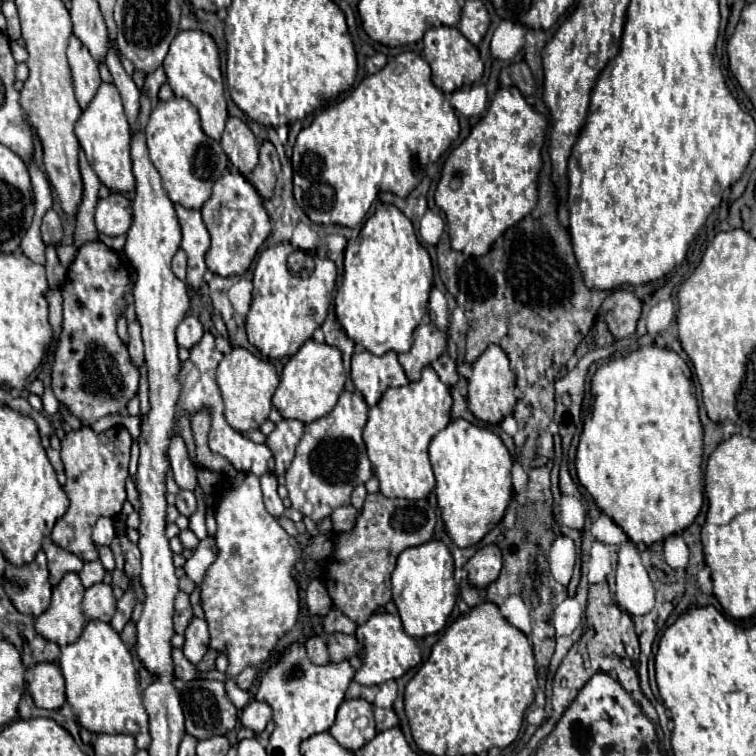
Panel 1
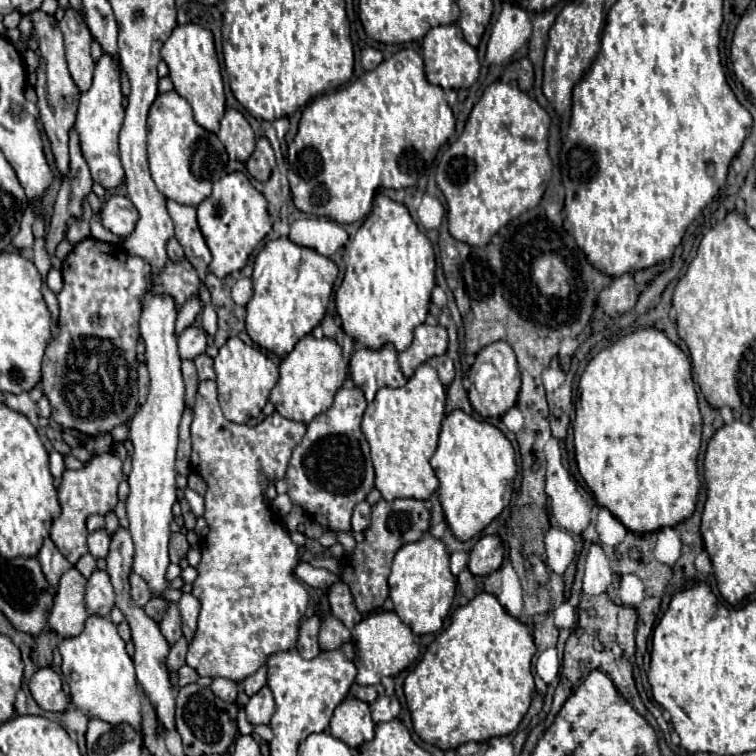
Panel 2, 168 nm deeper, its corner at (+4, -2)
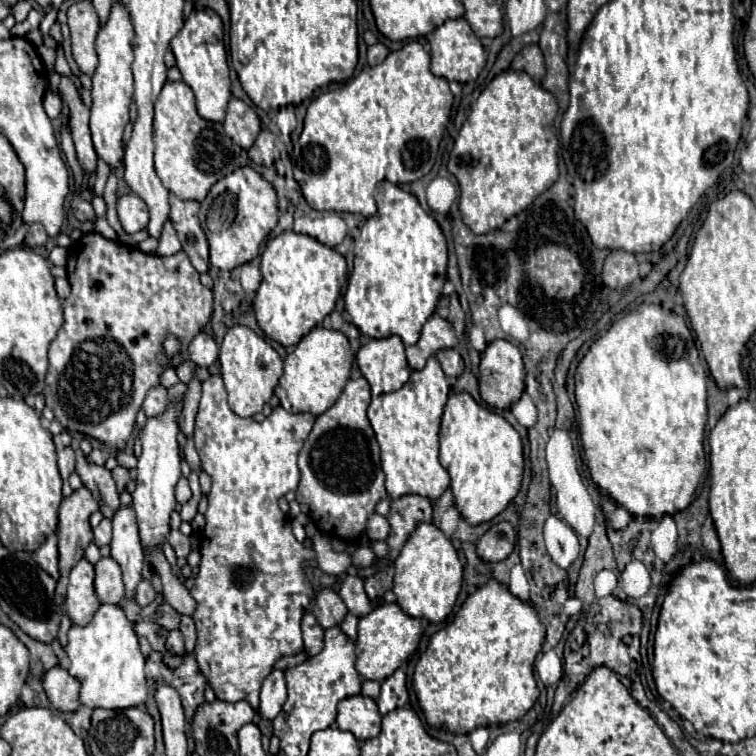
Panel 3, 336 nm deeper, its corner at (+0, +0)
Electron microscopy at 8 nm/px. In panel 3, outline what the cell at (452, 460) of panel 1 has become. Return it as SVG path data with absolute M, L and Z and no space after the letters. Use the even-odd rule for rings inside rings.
M469 393L451 395L441 421L439 463L451 475L455 507L469 525L491 521L519 493L523 445L519 433L497 413L481 407Z

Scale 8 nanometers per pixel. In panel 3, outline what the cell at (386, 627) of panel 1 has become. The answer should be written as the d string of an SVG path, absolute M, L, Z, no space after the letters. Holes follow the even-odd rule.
M385 603L373 609L367 617L359 619L359 639L355 645L357 671L363 679L383 681L399 669L415 651L421 639L421 621L405 615L397 603Z

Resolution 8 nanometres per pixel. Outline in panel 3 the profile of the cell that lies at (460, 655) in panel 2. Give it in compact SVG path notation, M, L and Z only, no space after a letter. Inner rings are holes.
M489 579L461 605L455 619L437 631L425 653L421 655L413 673L413 691L423 709L429 727L443 727L455 735L467 735L477 727L501 727L511 721L519 721L537 701L539 691L533 675L533 661L543 647L545 627L541 625L537 611L513 597L507 587Z

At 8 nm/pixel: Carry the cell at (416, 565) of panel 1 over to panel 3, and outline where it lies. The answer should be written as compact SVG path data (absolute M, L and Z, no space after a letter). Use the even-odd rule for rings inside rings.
M419 523L415 533L403 545L399 557L395 559L395 581L393 593L397 595L397 605L411 617L427 619L431 623L443 623L453 611L459 589L463 581L463 565L453 549L451 541L433 523Z

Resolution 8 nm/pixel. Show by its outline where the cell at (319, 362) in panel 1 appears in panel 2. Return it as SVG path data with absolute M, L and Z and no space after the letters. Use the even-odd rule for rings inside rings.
M305 335L295 345L295 349L281 361L279 373L281 377L271 389L269 401L283 417L309 423L313 417L325 413L331 407L335 393L341 389L347 378L348 364L347 361L343 363L342 350L335 339L315 339L313 335Z

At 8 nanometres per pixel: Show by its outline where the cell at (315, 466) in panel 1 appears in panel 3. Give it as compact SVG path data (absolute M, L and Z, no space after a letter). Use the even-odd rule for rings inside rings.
M363 377L351 379L335 405L317 417L301 453L299 453L299 469L301 481L297 487L297 501L309 505L309 517L315 521L317 529L329 537L341 537L345 541L355 541L367 523L367 517L375 511L379 499L387 499L385 491L385 475L379 465L379 445L375 441L373 429L367 419L367 407L371 403L371 391Z

